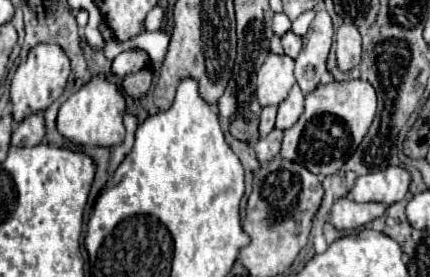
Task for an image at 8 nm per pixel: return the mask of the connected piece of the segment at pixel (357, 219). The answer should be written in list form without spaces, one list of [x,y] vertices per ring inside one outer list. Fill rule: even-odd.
[[[350,197],[338,199],[328,215],[328,221],[332,223],[334,229],[338,231],[348,231],[348,229],[360,229],[366,223],[378,219],[384,215],[386,205],[378,203],[356,203]]]

